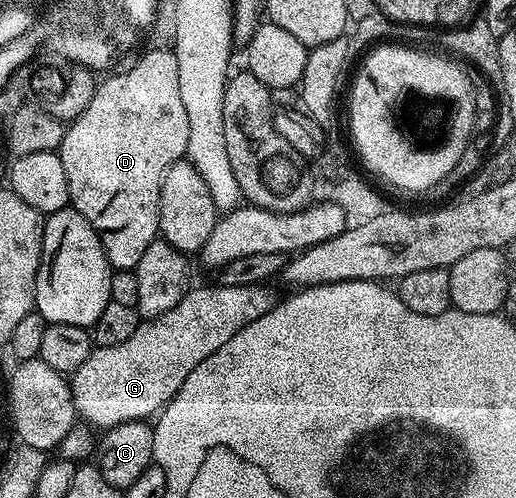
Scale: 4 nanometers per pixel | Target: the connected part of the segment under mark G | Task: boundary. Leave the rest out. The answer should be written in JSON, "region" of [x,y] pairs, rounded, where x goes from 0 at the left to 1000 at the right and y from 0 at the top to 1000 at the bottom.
{"region":[[[411,570],[411,574],[390,574],[386,578],[372,576],[364,580],[362,592],[351,602],[351,610],[343,610],[343,618],[328,618],[328,627],[320,627],[312,635],[271,645],[266,667],[258,667],[258,675],[250,675],[250,683],[240,683],[238,689],[225,695],[184,695],[176,705],[172,723],[165,723],[165,731],[157,731],[157,739],[149,739],[134,759],[147,833],[171,857],[186,859],[184,855],[192,855],[190,861],[194,865],[213,863],[217,855],[225,855],[236,847],[267,847],[306,833],[308,825],[326,807],[335,803],[335,795],[351,779],[351,771],[359,771],[359,755],[366,755],[366,747],[374,747],[374,739],[382,739],[382,731],[390,731],[390,725],[401,721],[405,713],[411,713],[413,707],[428,699],[430,691],[436,691],[438,685],[452,683],[452,675],[459,675],[459,667],[467,667],[467,659],[475,659],[475,651],[483,651],[490,643],[514,635],[514,627],[521,627],[533,616],[537,604],[535,592],[525,592],[516,578],[517,574],[510,570],[498,574],[428,574]]]}

